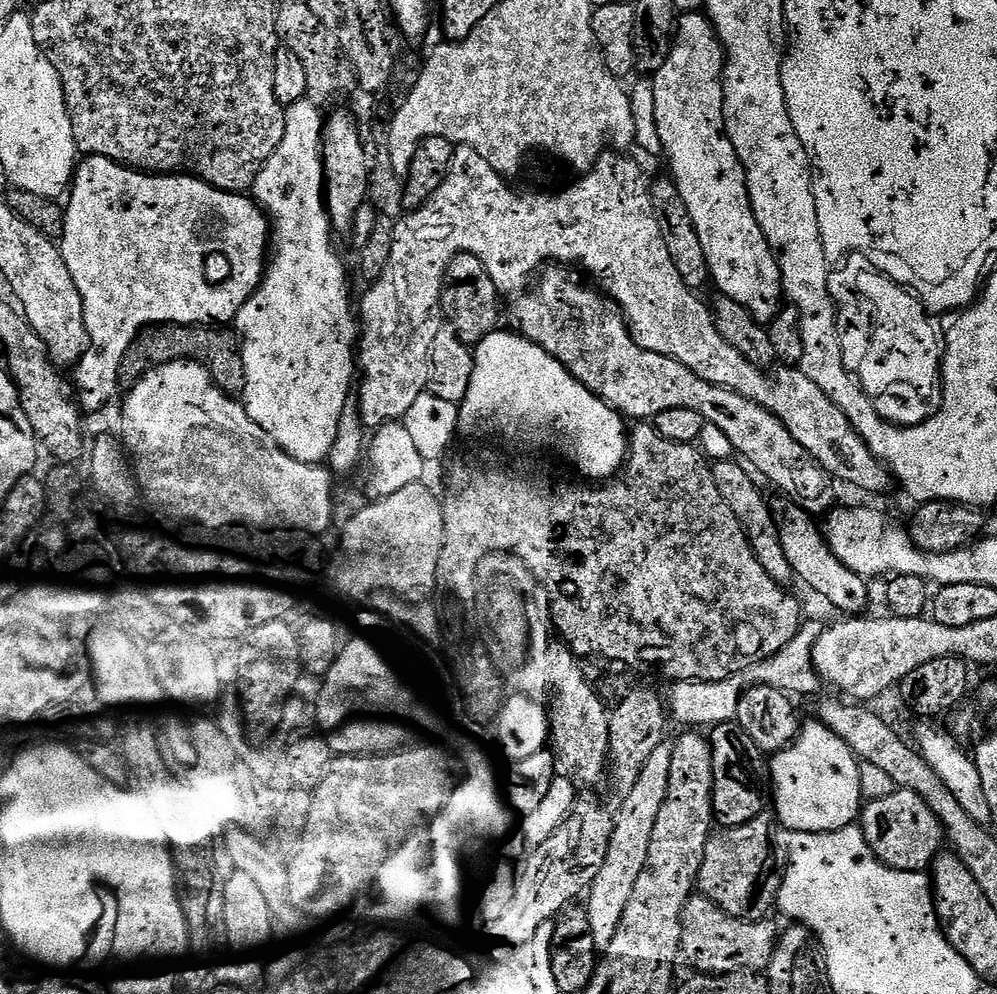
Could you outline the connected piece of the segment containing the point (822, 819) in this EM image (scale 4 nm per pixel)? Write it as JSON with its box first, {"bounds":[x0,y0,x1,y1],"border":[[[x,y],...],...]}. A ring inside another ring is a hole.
{"bounds":[771,723,863,836],"border":[[[805,723],[796,733],[796,739],[771,757],[776,816],[782,827],[805,836],[830,835],[851,829],[863,805],[862,768],[856,756],[848,747],[832,748],[833,741],[827,735],[816,736],[819,732],[822,732],[819,723]]]}

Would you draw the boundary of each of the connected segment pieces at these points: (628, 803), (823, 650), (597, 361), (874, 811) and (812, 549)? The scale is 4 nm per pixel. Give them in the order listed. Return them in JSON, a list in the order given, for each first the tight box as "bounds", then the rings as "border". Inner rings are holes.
[{"bounds":[586,746,672,950],"border":[[[662,746],[650,754],[650,762],[642,768],[634,790],[630,790],[621,800],[620,812],[615,813],[616,829],[610,838],[610,850],[606,850],[606,862],[598,870],[591,888],[586,893],[588,912],[586,911],[586,928],[594,938],[597,949],[607,950],[612,945],[622,914],[626,914],[626,904],[630,894],[634,894],[634,882],[646,866],[646,854],[650,854],[650,837],[654,831],[654,822],[658,822],[658,813],[662,811],[662,802],[666,802],[666,790],[670,786],[670,762],[672,749]]]},{"bounds":[812,616,933,704],"border":[[[893,616],[887,619],[848,618],[845,619],[848,621],[840,622],[826,632],[821,631],[812,651],[812,667],[819,681],[849,701],[866,704],[899,685],[914,670],[933,661],[924,627],[913,620]]]},{"bounds":[512,267,709,422],"border":[[[559,267],[549,268],[552,269],[532,289],[529,287],[522,294],[525,296],[520,297],[512,308],[513,314],[516,315],[516,324],[520,327],[517,328],[519,335],[531,344],[537,344],[553,360],[560,361],[568,369],[568,375],[580,387],[587,388],[601,404],[629,421],[632,419],[636,420],[632,422],[648,422],[658,414],[675,408],[689,408],[696,412],[696,404],[692,404],[692,400],[684,400],[684,392],[688,392],[688,388],[709,388],[705,380],[699,380],[693,372],[680,367],[672,360],[642,351],[632,341],[632,333],[628,331],[623,315],[607,299],[598,294],[592,296],[590,289],[567,280],[560,273],[563,271]]]},{"bounds":[862,790,942,872],"border":[[[898,790],[884,796],[874,804],[867,805],[862,812],[862,835],[869,853],[872,852],[892,872],[924,872],[933,867],[934,858],[941,855],[942,830],[936,826],[928,835],[919,828],[916,821],[918,811],[915,792]],[[869,806],[869,808],[868,808]]]},{"bounds":[779,514,868,614],"border":[[[804,514],[792,516],[788,521],[779,525],[780,542],[785,551],[786,561],[793,568],[793,574],[797,581],[804,583],[812,592],[817,592],[828,604],[833,604],[844,614],[863,613],[868,604],[868,588],[861,577],[856,576],[848,568],[841,565],[840,561],[832,554],[825,537],[811,524],[809,517]]]}]

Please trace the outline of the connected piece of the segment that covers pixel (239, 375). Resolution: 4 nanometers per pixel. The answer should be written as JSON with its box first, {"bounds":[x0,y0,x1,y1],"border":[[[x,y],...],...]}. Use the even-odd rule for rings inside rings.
{"bounds":[119,326,244,394],"border":[[[153,326],[147,329],[148,344],[125,354],[120,363],[119,383],[131,386],[146,375],[152,368],[169,364],[175,360],[193,360],[212,375],[217,388],[223,388],[229,394],[240,394],[244,391],[244,363],[240,357],[240,346],[237,337],[231,331],[221,331],[216,326]]]}

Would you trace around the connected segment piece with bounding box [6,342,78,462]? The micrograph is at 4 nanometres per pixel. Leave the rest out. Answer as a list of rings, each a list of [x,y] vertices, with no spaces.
[[[16,342],[10,346],[6,370],[16,389],[19,411],[20,408],[24,411],[23,423],[30,429],[31,435],[43,447],[45,444],[57,456],[57,461],[71,461],[71,456],[76,452],[76,412],[78,413],[71,383],[67,383],[57,373],[59,371],[47,357],[42,356],[39,361],[33,360],[23,346]]]

